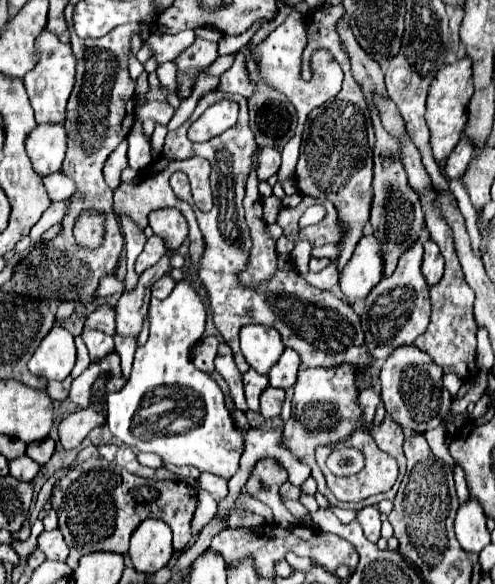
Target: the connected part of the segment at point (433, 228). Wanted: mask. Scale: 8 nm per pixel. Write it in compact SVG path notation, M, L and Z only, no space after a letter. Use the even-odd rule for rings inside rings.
M420 199L426 211L426 223L430 229L432 239L438 243L442 257L446 259L446 271L444 277L440 279L438 285L430 289L430 303L432 303L432 315L430 315L430 325L428 329L414 341L414 345L422 351L426 351L436 365L444 369L444 373L454 373L460 379L470 379L476 375L476 331L478 325L474 321L474 291L466 283L462 269L458 265L458 257L454 255L454 247L450 243L450 231L446 231L446 223L426 207L426 199Z

